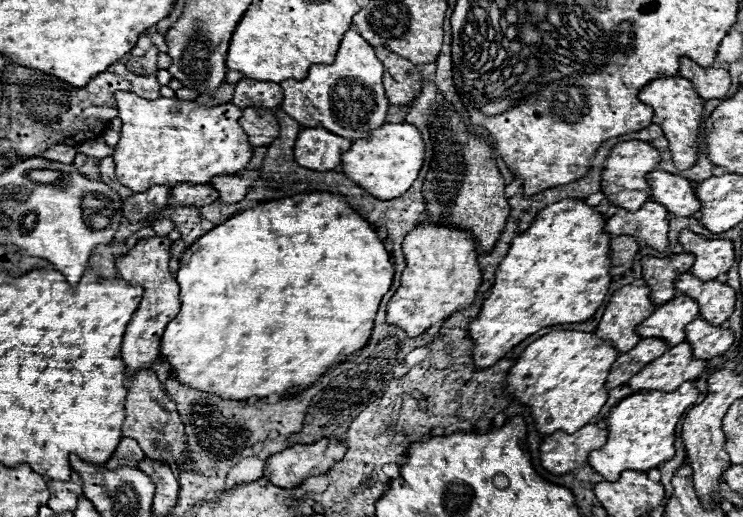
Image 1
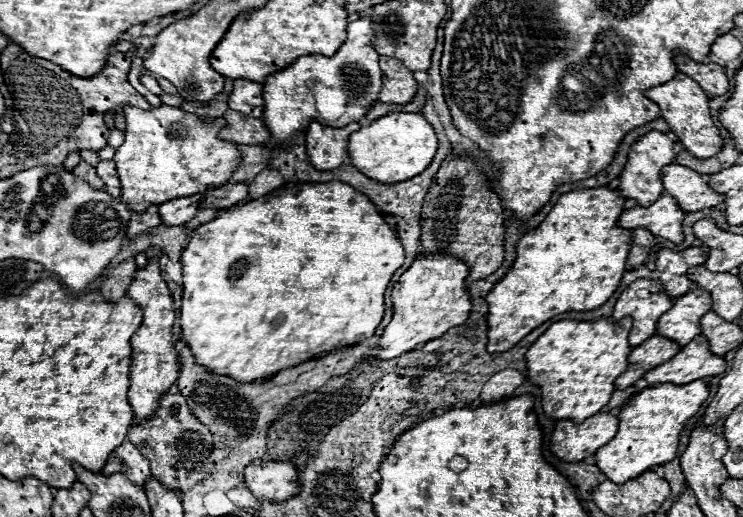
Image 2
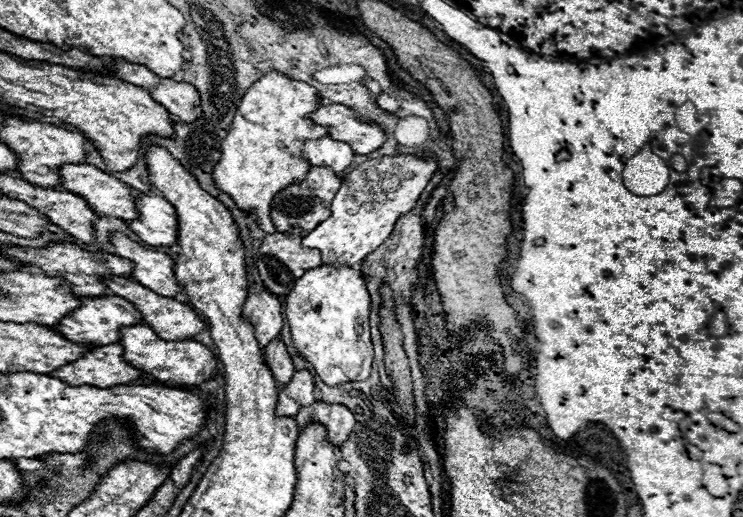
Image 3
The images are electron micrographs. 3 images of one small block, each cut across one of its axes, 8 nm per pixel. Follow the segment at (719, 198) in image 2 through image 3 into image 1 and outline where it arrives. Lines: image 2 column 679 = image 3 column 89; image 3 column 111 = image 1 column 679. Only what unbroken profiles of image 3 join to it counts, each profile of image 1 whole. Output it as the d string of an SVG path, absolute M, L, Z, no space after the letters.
M654 170L646 176L652 188L652 200L664 204L672 216L692 216L702 208L702 202L696 196L694 182L678 174Z

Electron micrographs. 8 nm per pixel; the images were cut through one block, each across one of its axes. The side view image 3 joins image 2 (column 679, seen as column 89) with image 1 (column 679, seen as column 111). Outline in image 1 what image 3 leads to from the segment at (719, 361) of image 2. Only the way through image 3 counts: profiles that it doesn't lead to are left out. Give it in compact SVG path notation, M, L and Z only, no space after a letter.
M682 342L670 348L668 354L662 354L660 358L644 366L644 370L640 370L628 382L628 386L634 392L640 392L640 390L672 392L682 382L696 380L704 372L708 372L708 362L700 362L692 358L692 346L688 342Z

